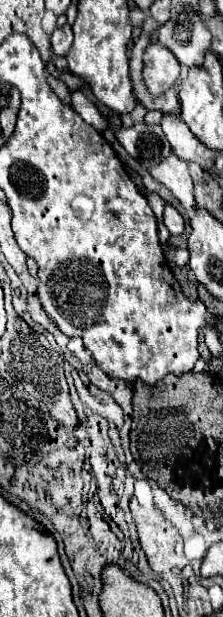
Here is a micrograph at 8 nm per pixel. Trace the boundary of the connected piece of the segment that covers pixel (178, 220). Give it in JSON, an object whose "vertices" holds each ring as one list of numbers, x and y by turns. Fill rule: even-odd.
{"vertices":[[165,205,165,215,163,215,163,223,169,229,171,235,181,235,185,231,185,219,179,215,177,209,173,209,171,205]]}

